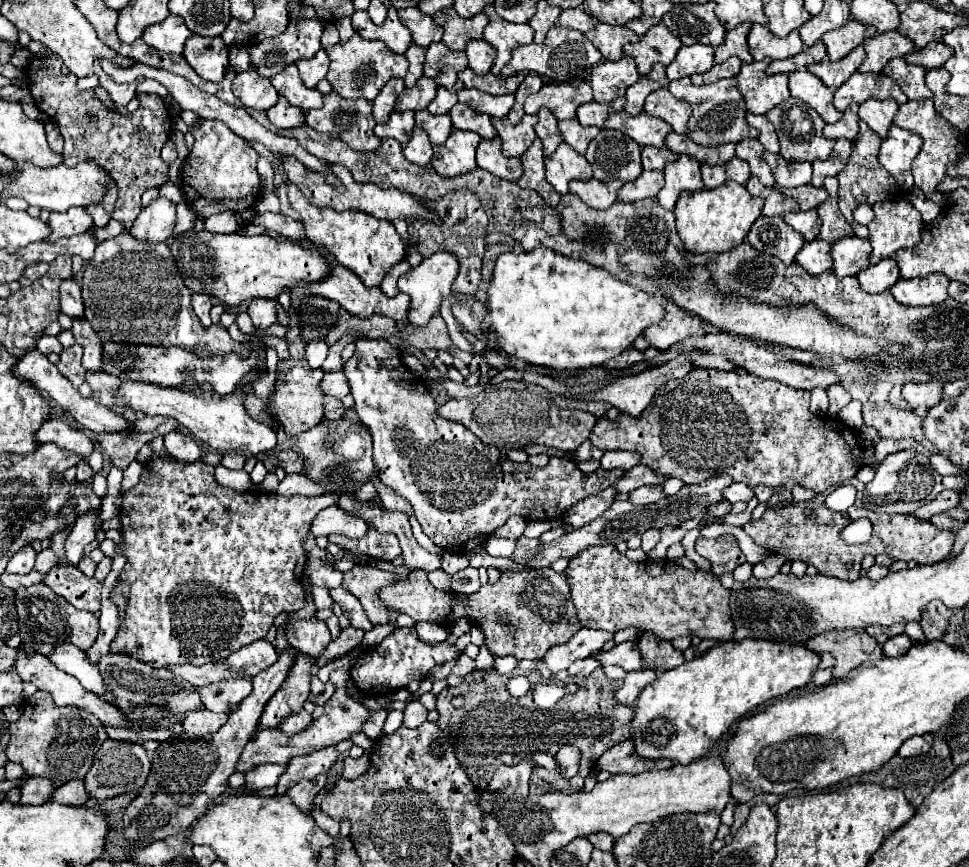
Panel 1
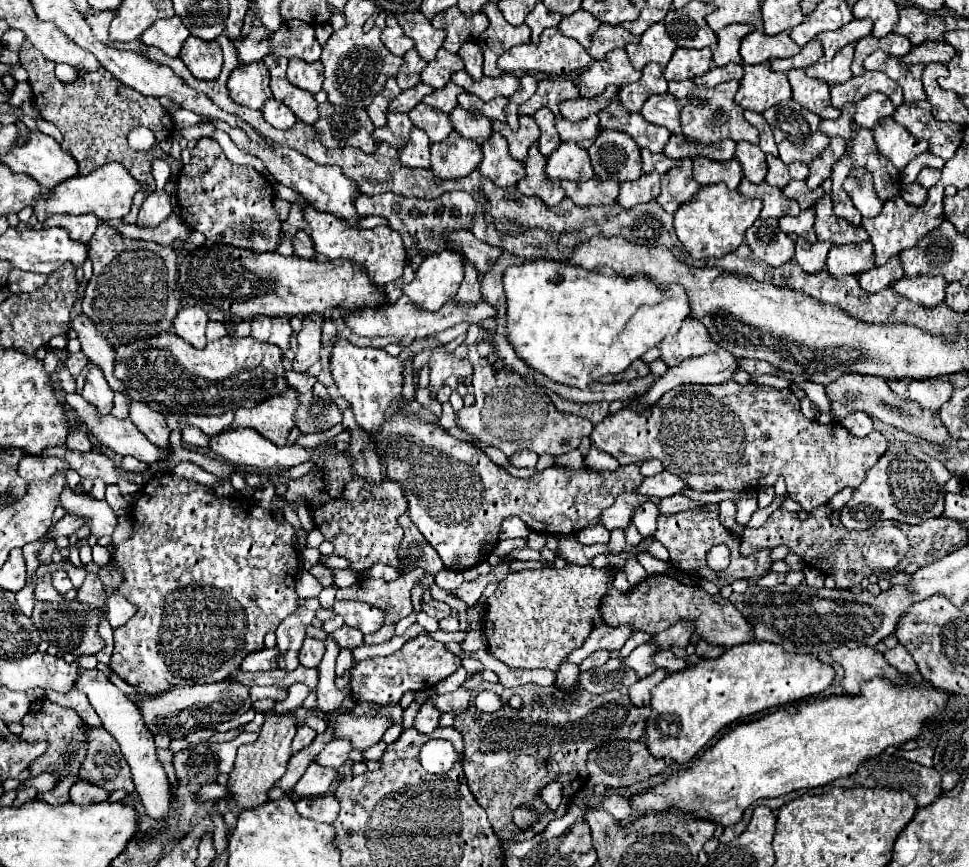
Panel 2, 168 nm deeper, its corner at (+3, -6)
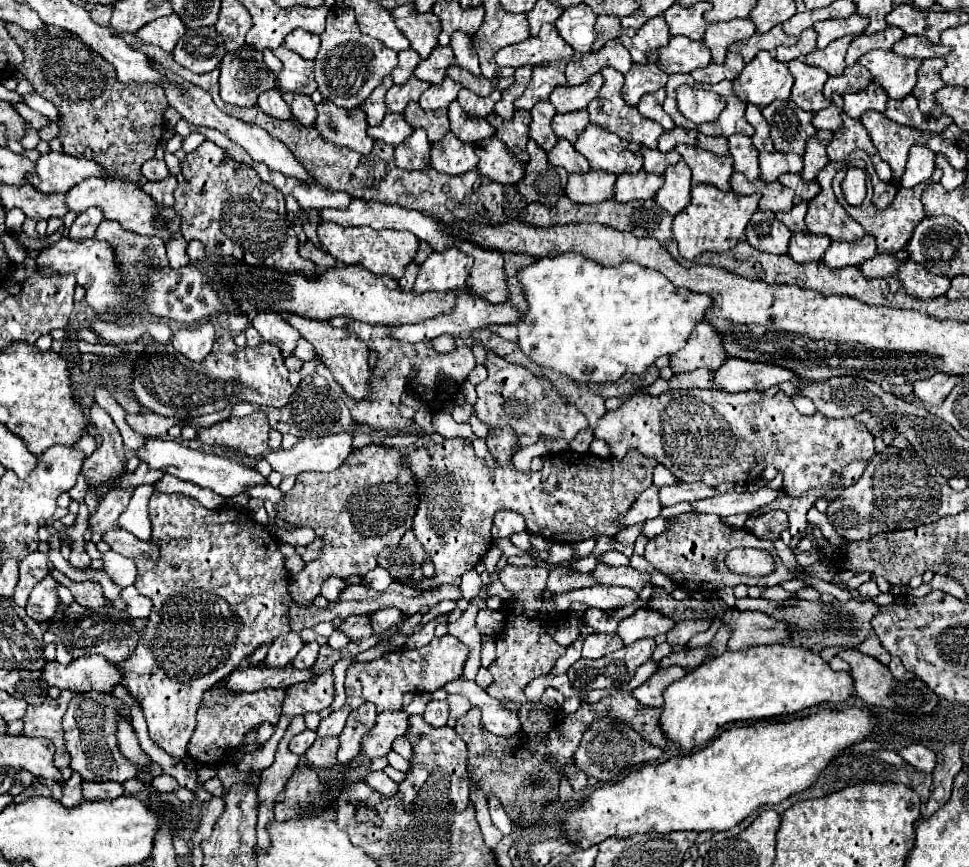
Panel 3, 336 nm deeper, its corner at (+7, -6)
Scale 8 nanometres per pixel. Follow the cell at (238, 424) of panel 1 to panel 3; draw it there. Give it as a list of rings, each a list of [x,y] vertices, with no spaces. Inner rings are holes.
[[[351,434],[301,438],[291,450],[271,452],[269,464],[281,476],[295,476],[307,470],[333,472],[345,464],[351,450]]]

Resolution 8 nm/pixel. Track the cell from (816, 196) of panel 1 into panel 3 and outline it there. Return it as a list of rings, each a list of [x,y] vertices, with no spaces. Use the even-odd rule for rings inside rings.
[[[783,174],[779,178],[781,184],[785,184],[787,188],[791,188],[795,192],[795,202],[805,202],[805,200],[813,200],[819,192],[819,184],[817,180],[813,182],[805,182],[799,174]]]

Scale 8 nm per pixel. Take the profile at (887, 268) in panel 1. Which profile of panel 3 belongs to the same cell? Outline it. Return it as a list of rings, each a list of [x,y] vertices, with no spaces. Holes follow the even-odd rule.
[[[901,250],[901,258],[897,254],[877,254],[871,260],[865,260],[861,264],[861,272],[867,278],[883,278],[883,276],[893,276],[897,272],[897,268],[901,266],[901,262],[907,258],[909,254],[905,250]]]

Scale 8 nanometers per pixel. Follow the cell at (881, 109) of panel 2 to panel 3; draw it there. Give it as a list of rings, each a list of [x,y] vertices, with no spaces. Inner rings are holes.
[[[871,82],[865,90],[843,94],[843,110],[853,118],[859,118],[867,110],[885,112],[885,102],[887,102],[887,94],[877,82]]]

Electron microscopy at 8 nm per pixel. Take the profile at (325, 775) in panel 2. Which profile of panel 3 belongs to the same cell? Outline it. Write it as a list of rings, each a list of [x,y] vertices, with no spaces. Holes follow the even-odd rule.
[[[317,738],[309,752],[305,754],[307,764],[311,768],[331,768],[337,762],[337,748],[339,748],[337,738]]]

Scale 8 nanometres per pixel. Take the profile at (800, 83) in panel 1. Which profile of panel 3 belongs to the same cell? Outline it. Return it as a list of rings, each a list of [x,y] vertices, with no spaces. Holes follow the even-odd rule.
[[[791,60],[789,70],[795,78],[793,90],[791,90],[791,100],[809,112],[817,112],[821,108],[827,108],[831,102],[823,96],[823,84],[829,78],[823,68],[815,68],[805,64],[803,60]]]

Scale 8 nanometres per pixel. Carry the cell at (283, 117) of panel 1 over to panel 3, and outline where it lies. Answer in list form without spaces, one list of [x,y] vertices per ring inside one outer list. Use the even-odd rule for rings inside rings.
[[[275,88],[263,92],[263,94],[259,96],[259,100],[257,100],[257,106],[259,106],[265,114],[269,114],[269,116],[273,116],[273,118],[279,118],[279,120],[289,120],[289,118],[291,118],[291,108],[289,108],[287,102],[281,98],[281,92],[275,90]]]

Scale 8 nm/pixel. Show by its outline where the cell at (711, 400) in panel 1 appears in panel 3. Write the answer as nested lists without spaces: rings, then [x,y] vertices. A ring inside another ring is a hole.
[[[699,388],[681,390],[681,392],[665,392],[659,396],[649,396],[637,392],[623,400],[623,404],[607,412],[595,426],[595,438],[607,440],[611,446],[611,456],[625,456],[629,448],[637,448],[645,456],[653,456],[665,468],[671,470],[681,482],[705,482],[709,486],[719,486],[723,482],[731,484],[745,484],[755,468],[755,476],[763,472],[767,462],[783,472],[783,484],[787,494],[801,496],[809,488],[829,486],[839,480],[841,470],[851,460],[869,460],[875,454],[873,434],[859,424],[855,418],[825,418],[821,412],[813,416],[799,414],[793,406],[791,398],[783,392],[775,394],[773,398],[761,392],[701,392]]]

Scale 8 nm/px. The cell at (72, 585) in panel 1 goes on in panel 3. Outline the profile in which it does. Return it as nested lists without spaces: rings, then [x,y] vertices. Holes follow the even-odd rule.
[[[33,552],[19,562],[19,582],[17,582],[15,594],[13,594],[13,602],[17,606],[25,606],[31,588],[49,574],[47,562],[49,562],[47,554],[43,554],[43,552]]]

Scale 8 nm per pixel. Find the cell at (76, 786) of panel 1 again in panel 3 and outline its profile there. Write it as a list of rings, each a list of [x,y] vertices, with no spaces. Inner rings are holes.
[[[83,782],[85,800],[113,800],[123,796],[125,788],[119,782]]]

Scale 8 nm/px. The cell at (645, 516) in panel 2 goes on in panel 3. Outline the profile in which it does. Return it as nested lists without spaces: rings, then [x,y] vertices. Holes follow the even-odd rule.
[[[659,516],[659,518],[655,518],[655,520],[649,520],[649,522],[645,522],[643,534],[645,534],[645,536],[649,536],[649,538],[653,538],[653,536],[659,536],[659,534],[663,534],[663,532],[667,530],[667,526],[669,526],[667,518]]]

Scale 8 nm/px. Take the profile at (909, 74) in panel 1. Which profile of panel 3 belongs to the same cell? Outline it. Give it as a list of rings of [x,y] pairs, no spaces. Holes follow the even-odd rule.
[[[871,50],[861,56],[859,64],[873,74],[873,80],[883,86],[889,98],[901,98],[911,94],[921,60],[905,58],[891,50]]]

